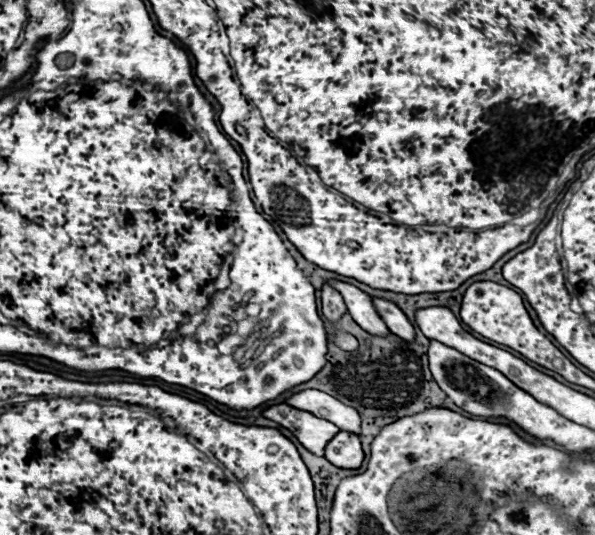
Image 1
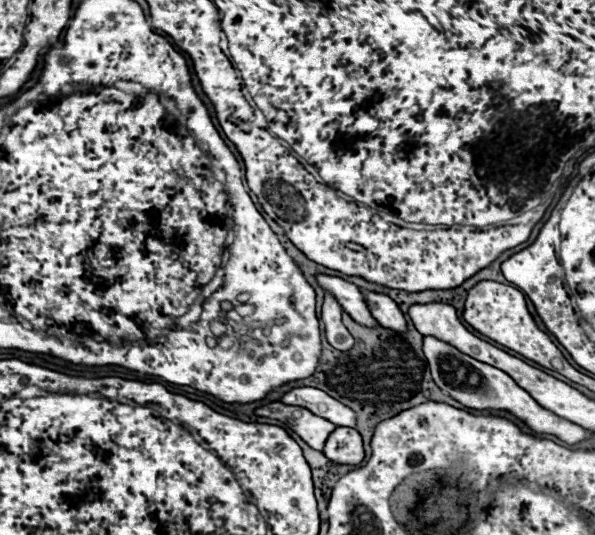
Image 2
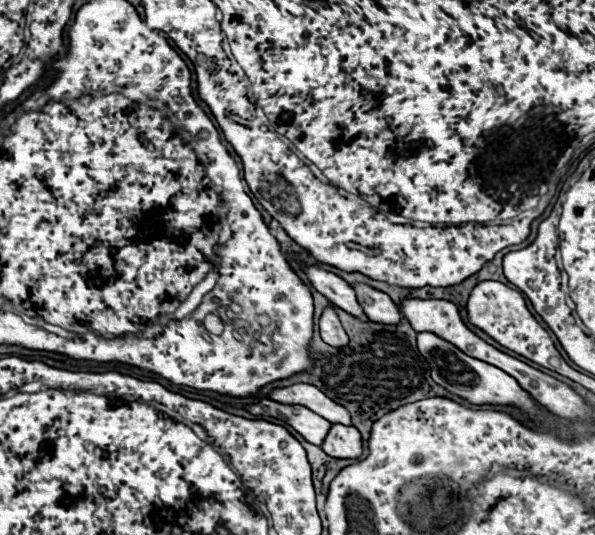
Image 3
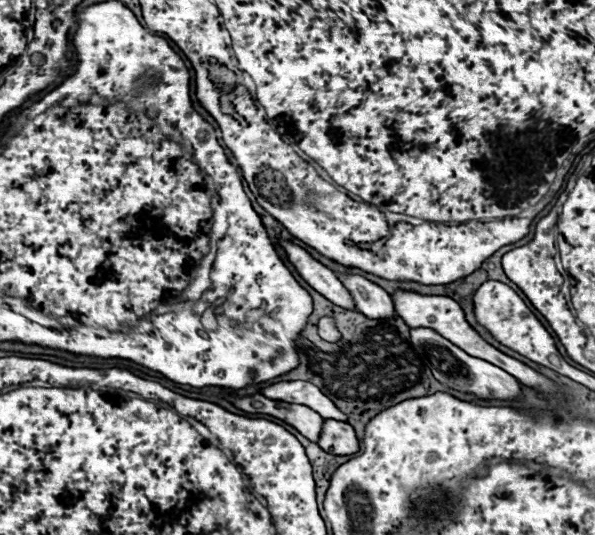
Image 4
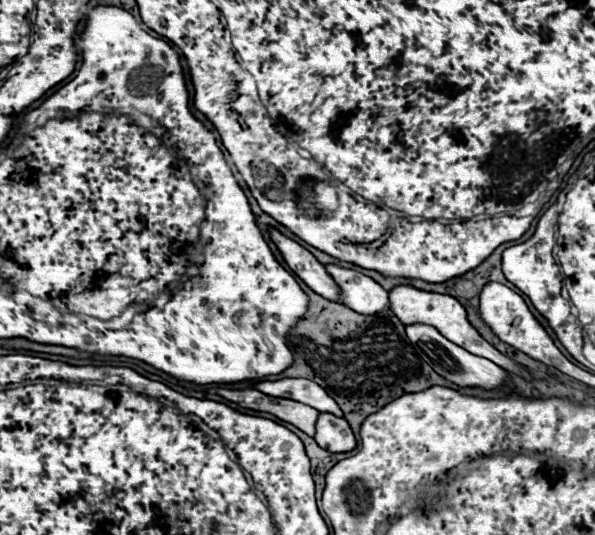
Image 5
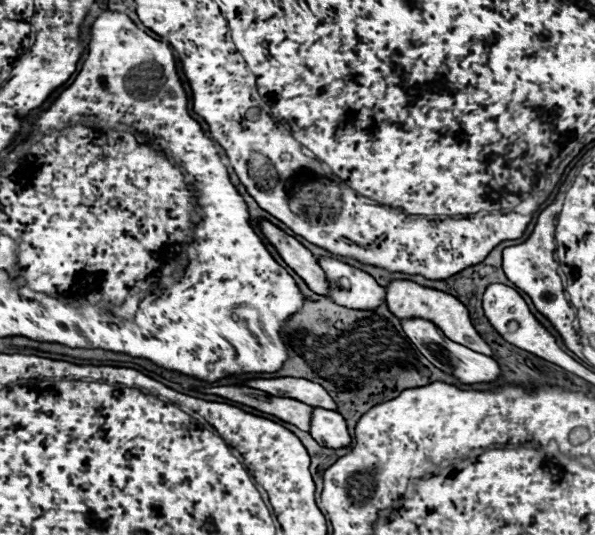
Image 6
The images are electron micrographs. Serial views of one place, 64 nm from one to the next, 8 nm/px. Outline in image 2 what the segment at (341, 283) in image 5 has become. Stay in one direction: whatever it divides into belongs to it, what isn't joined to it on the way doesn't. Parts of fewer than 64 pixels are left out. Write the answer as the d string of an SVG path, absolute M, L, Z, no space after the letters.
M360 290L366 306L370 310L370 314L378 320L380 326L384 328L392 328L396 332L404 332L406 330L406 320L404 320L404 312L398 308L398 304L386 296L386 294L378 294L378 292L370 292L370 290Z

